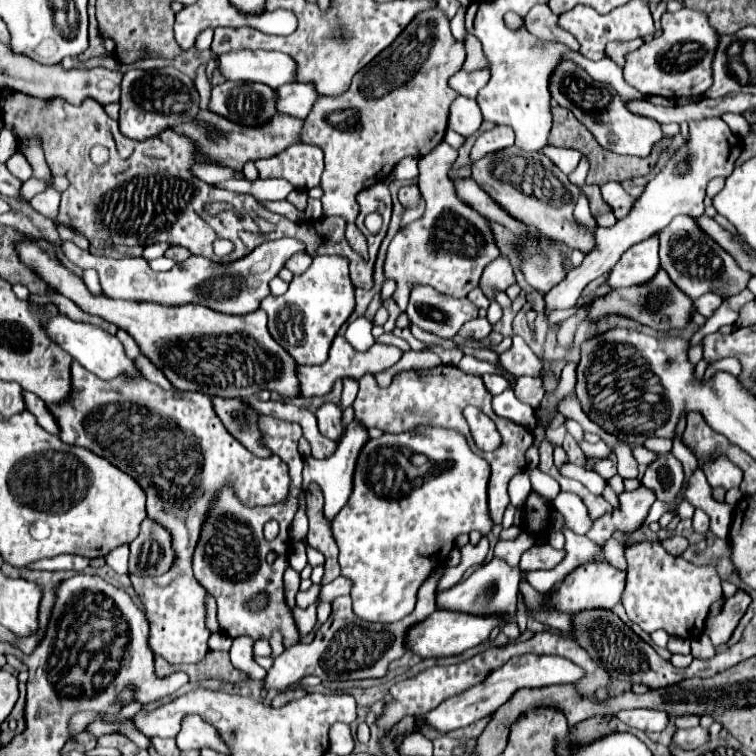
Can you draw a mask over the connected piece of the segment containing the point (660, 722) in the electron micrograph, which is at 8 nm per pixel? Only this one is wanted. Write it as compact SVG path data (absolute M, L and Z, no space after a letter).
M630 709L630 711L618 711L618 721L642 729L642 731L662 731L668 725L668 715L656 709Z

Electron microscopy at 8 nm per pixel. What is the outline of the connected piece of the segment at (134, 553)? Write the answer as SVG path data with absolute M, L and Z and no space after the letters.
M146 519L140 535L130 543L130 573L136 575L162 575L176 561L172 549L172 535L166 527Z

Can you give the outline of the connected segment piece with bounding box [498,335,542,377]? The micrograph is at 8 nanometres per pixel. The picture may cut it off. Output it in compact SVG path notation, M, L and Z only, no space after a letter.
M514 335L512 347L498 355L498 361L508 373L512 373L516 377L520 377L520 375L534 377L534 373L538 373L538 369L542 369L542 361L532 353L532 349L526 345L526 341L518 335Z

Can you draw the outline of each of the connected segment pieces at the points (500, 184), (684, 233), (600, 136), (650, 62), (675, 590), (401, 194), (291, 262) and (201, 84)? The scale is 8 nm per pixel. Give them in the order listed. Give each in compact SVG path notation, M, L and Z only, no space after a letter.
M516 147L502 149L472 163L470 175L482 191L486 191L508 215L526 223L530 229L566 243L570 249L578 249L588 255L596 247L596 229L588 229L576 223L574 203L580 197L580 189L574 187L560 169L542 153L524 153Z
M680 215L660 233L660 261L672 283L682 289L692 301L704 293L718 293L722 297L738 295L746 289L752 273L738 267L732 255L728 255L718 243L702 233L692 217Z
M570 63L558 65L558 69L554 71L554 77L550 81L550 93L552 93L554 101L558 101L562 107L570 109L574 113L574 117L596 137L596 141L612 153L648 157L654 143L658 143L662 139L660 123L628 111L628 107L622 105L622 97L610 85L596 83L594 79L588 77L588 73L584 69L578 69L576 65L570 65Z
M680 9L662 15L662 35L628 53L624 59L624 79L642 95L662 95L668 99L700 97L712 85L712 61L718 49L720 35L710 25L704 11Z
M642 541L626 549L628 585L624 589L622 605L636 625L646 633L664 629L668 635L682 639L696 639L702 635L712 599L722 597L722 583L716 567L694 565L682 557L672 557L664 551L660 541Z
M400 187L398 191L398 199L400 203L406 207L406 209L412 209L412 207L418 207L418 201L420 201L420 191L418 187Z
M300 251L300 253L292 255L292 257L286 261L286 269L290 269L294 275L300 275L302 271L306 271L306 269L310 267L310 263L312 263L312 257L310 257L308 253Z
M201 65L197 70L197 77L195 80L195 87L199 93L200 96L200 109L202 110L209 110L208 109L208 103L210 100L211 95L211 85L208 81L206 72L206 65Z

